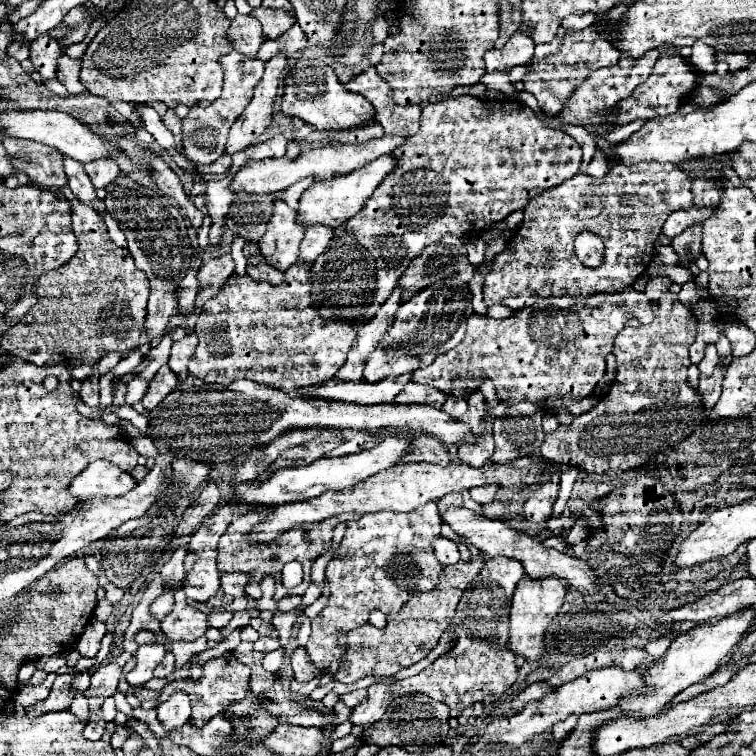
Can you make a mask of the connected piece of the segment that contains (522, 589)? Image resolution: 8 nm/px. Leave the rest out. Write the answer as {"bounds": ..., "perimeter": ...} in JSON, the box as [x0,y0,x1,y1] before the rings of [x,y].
{"bounds":[508,577,566,661],"perimeter":[[[524,577],[520,581],[520,587],[514,591],[512,609],[510,609],[510,643],[508,649],[524,659],[536,661],[544,653],[544,637],[548,633],[548,627],[552,619],[560,613],[560,607],[564,603],[566,585],[560,579],[528,579]]]}

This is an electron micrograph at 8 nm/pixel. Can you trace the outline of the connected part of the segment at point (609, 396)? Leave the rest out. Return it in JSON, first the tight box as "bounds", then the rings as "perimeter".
{"bounds":[540,291,704,475],"perimeter":[[[670,291],[661,296],[658,304],[659,313],[652,325],[624,327],[624,331],[616,337],[614,355],[618,361],[618,373],[610,391],[588,413],[576,417],[570,425],[560,425],[554,433],[546,435],[540,447],[540,455],[546,461],[580,467],[588,473],[618,475],[628,471],[630,467],[640,467],[648,463],[650,455],[678,445],[702,423],[704,409],[700,405],[700,393],[686,383],[686,371],[692,365],[688,359],[688,349],[696,337],[696,321],[690,319],[690,309],[684,307],[677,295]]]}

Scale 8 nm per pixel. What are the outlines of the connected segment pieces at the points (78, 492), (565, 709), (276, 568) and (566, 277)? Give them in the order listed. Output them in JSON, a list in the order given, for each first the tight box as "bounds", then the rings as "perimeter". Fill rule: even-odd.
[{"bounds":[68,461,138,501],"perimeter":[[[94,461],[72,481],[68,493],[72,493],[78,501],[98,495],[124,495],[132,487],[136,487],[136,483],[138,481],[130,473],[122,471],[118,465],[110,461]]]},{"bounds":[466,667,644,755],"perimeter":[[[606,667],[606,669],[588,671],[584,677],[570,681],[566,685],[560,685],[558,689],[548,693],[544,699],[530,703],[530,707],[524,707],[524,711],[520,711],[514,717],[492,717],[492,723],[488,725],[484,737],[478,743],[468,745],[466,753],[474,755],[490,743],[508,743],[508,745],[520,747],[526,741],[532,741],[534,737],[546,733],[548,729],[552,729],[554,723],[564,721],[570,715],[582,715],[582,713],[592,713],[592,711],[602,711],[602,709],[614,707],[624,695],[638,691],[638,689],[644,691],[644,675],[636,669],[624,671],[620,667]]]},{"bounds":[216,509,358,601],"perimeter":[[[270,509],[250,511],[250,513],[246,513],[246,515],[236,517],[236,519],[230,523],[228,531],[220,537],[220,543],[218,543],[218,557],[216,557],[218,571],[220,571],[220,573],[248,573],[248,575],[250,575],[250,581],[246,583],[244,593],[246,593],[248,597],[252,597],[252,599],[260,599],[260,597],[262,597],[262,593],[260,593],[260,581],[262,581],[262,577],[270,575],[270,577],[274,577],[274,581],[276,581],[276,591],[274,591],[272,599],[274,599],[274,601],[280,601],[280,599],[286,597],[288,593],[294,593],[294,589],[288,591],[288,589],[282,585],[282,577],[280,577],[280,575],[282,575],[282,569],[284,569],[284,565],[286,565],[288,561],[300,561],[300,563],[304,565],[304,581],[302,581],[302,585],[298,585],[298,595],[304,595],[304,591],[306,591],[308,585],[310,585],[310,565],[312,565],[320,555],[324,555],[324,553],[332,547],[332,531],[334,531],[334,527],[336,527],[338,523],[342,523],[342,521],[358,519],[358,515],[352,515],[352,513],[348,513],[348,515],[334,515],[332,519],[326,519],[324,523],[318,523],[316,527],[286,531],[276,543],[270,543],[268,547],[260,547],[260,545],[248,543],[248,539],[246,539],[246,537],[248,537],[248,531],[250,531],[260,519],[264,519],[264,515],[266,515],[268,511],[270,511]]]},{"bounds":[484,162,692,311],"perimeter":[[[642,162],[638,165],[614,165],[603,179],[588,177],[588,175],[574,175],[572,179],[564,181],[560,187],[548,189],[536,199],[528,203],[524,209],[524,221],[514,231],[512,239],[508,241],[506,249],[496,255],[496,259],[486,275],[484,281],[484,303],[488,307],[500,303],[514,311],[530,307],[542,297],[588,297],[594,293],[618,293],[630,287],[652,263],[654,257],[654,239],[660,235],[660,227],[668,219],[672,211],[692,207],[692,183],[673,163],[660,164],[657,162]],[[582,231],[601,236],[605,254],[604,261],[598,269],[584,267],[574,247],[558,247],[558,245],[572,245],[574,237]]]}]

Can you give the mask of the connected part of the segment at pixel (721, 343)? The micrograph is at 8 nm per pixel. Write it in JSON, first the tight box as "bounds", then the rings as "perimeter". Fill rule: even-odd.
{"bounds":[715,332,732,374],"perimeter":[[[721,332],[720,339],[715,345],[716,345],[718,354],[722,358],[720,365],[723,367],[723,373],[725,374],[727,367],[731,363],[731,360],[730,360],[730,357],[732,354],[731,344],[728,341],[728,339],[725,337],[725,335]]]}

